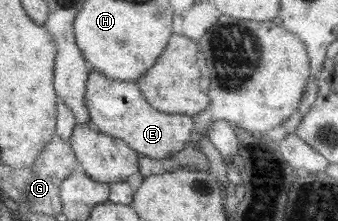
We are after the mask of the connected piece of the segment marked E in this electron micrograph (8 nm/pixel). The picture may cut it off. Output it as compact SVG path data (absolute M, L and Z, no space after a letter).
M98 71L92 72L91 76L87 84L87 107L94 128L110 136L120 137L140 156L158 160L174 156L190 142L195 125L191 116L156 110L134 82L114 80Z

